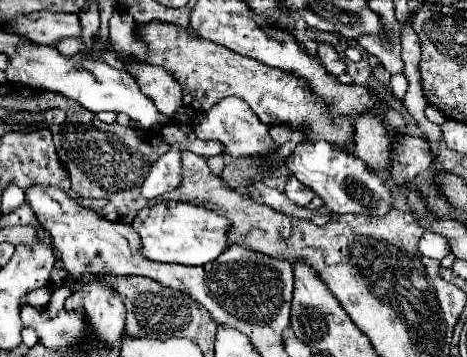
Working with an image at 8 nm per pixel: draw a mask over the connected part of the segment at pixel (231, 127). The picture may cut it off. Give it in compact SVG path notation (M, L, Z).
M226 97L214 105L214 109L200 113L194 121L194 131L200 139L218 139L226 145L226 153L232 157L242 157L242 155L262 155L268 157L276 151L276 143L268 133L268 125L254 115L250 105L238 97Z

